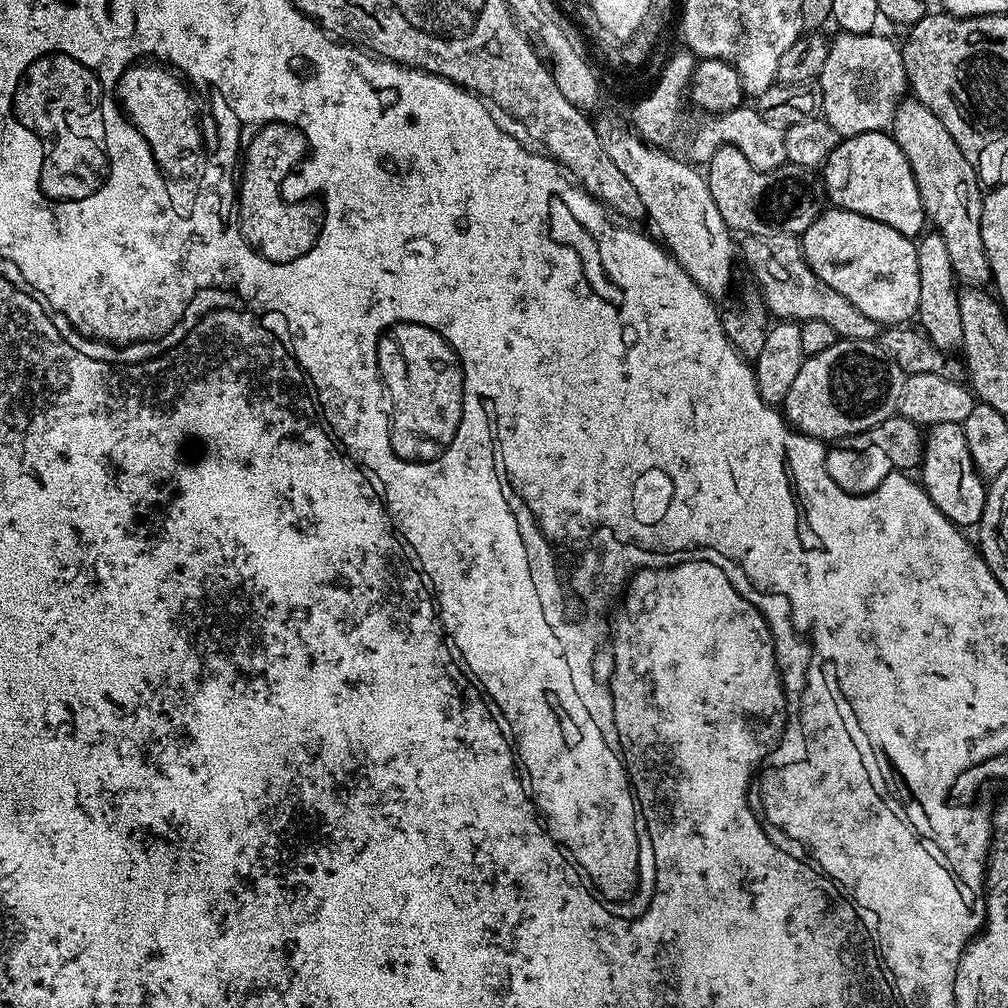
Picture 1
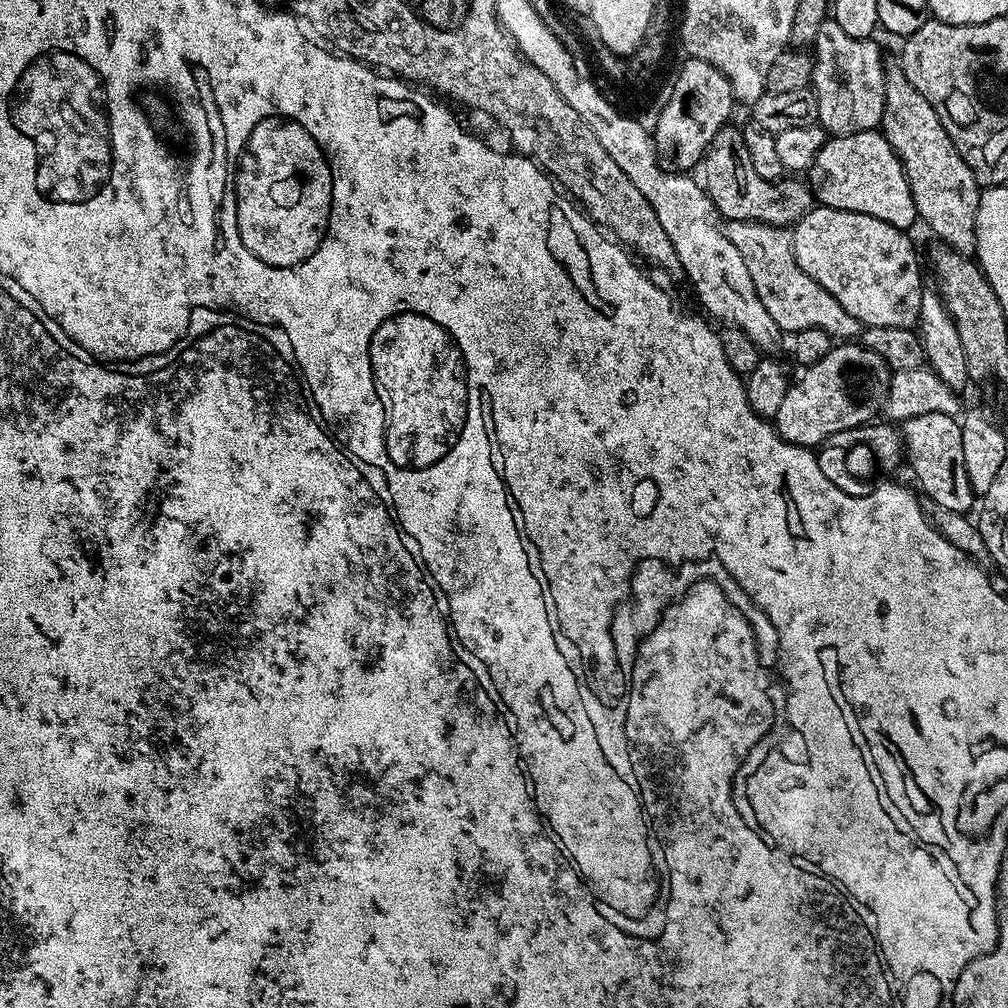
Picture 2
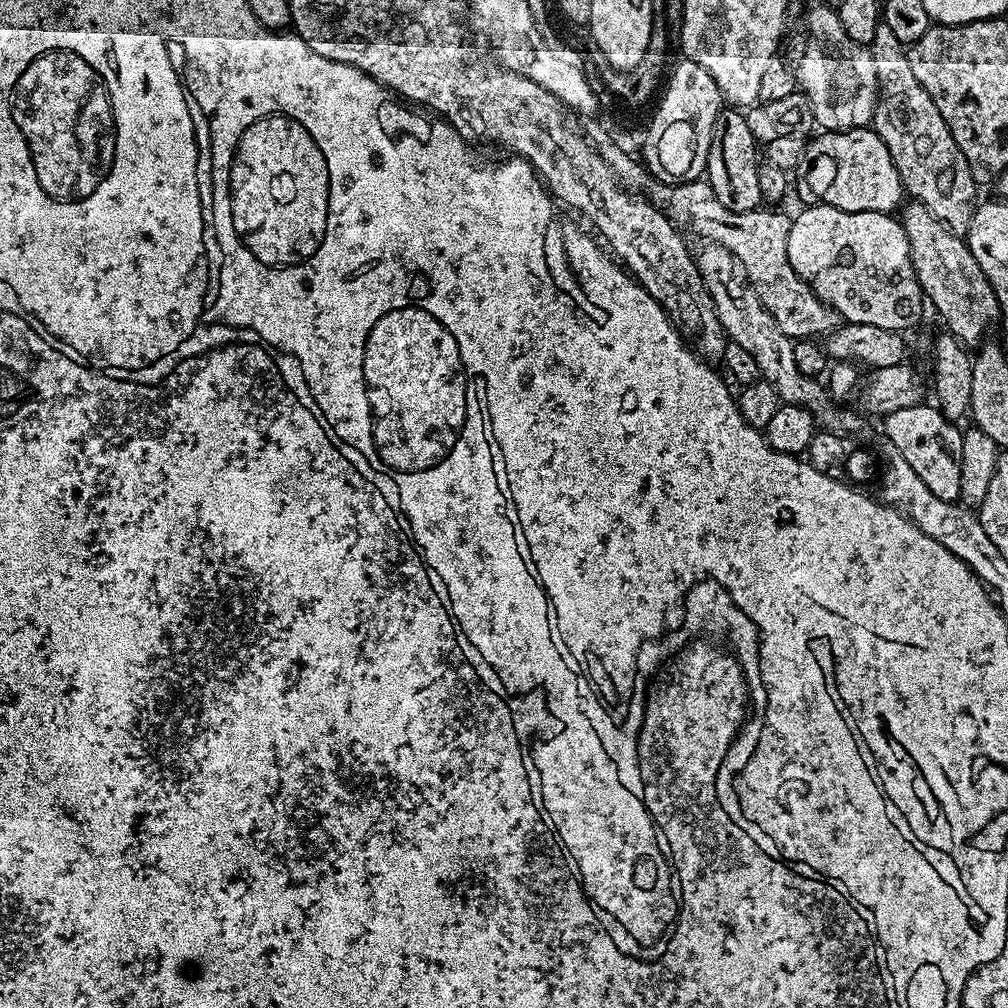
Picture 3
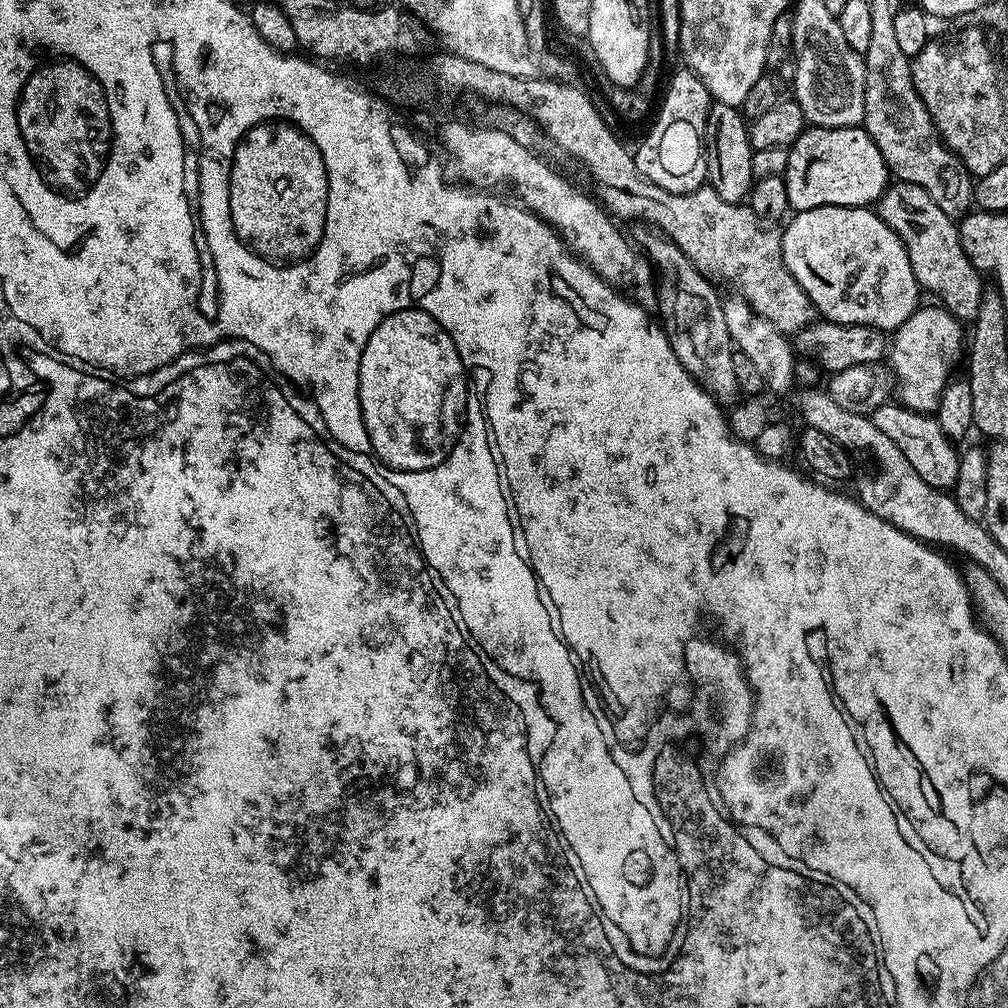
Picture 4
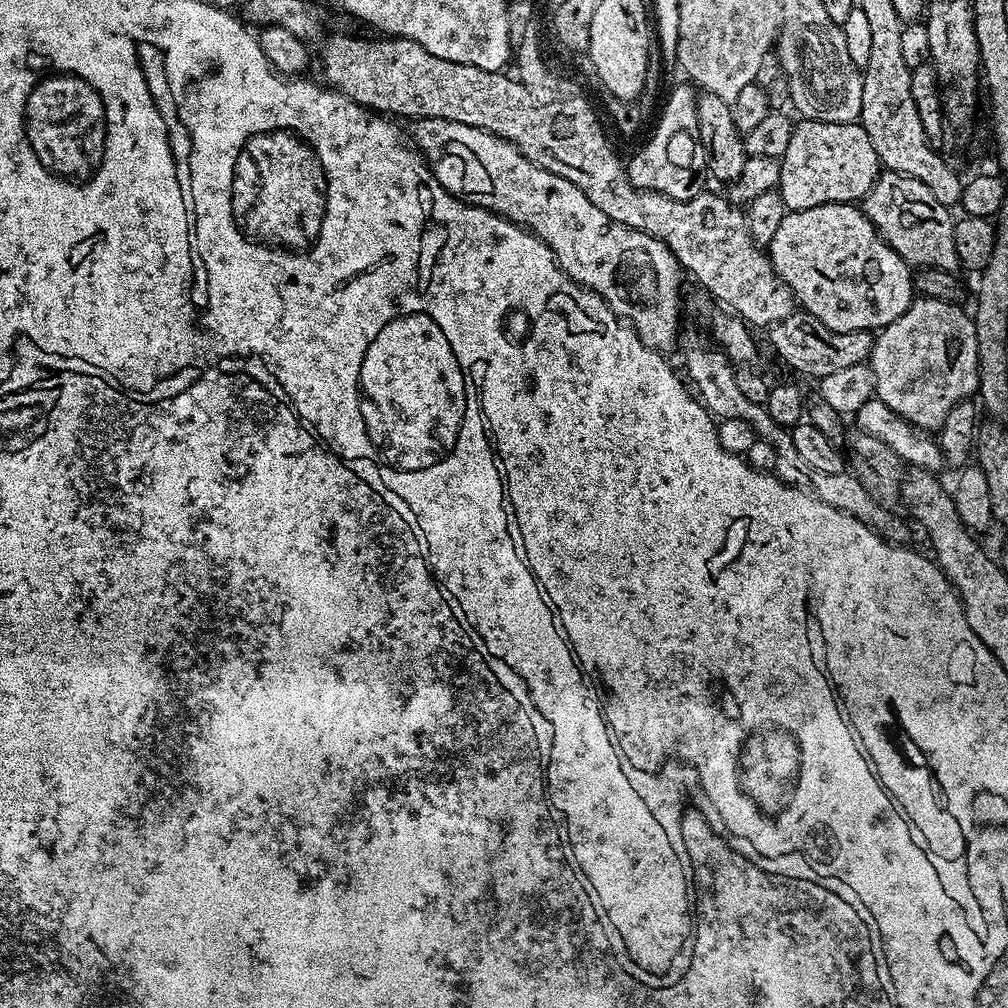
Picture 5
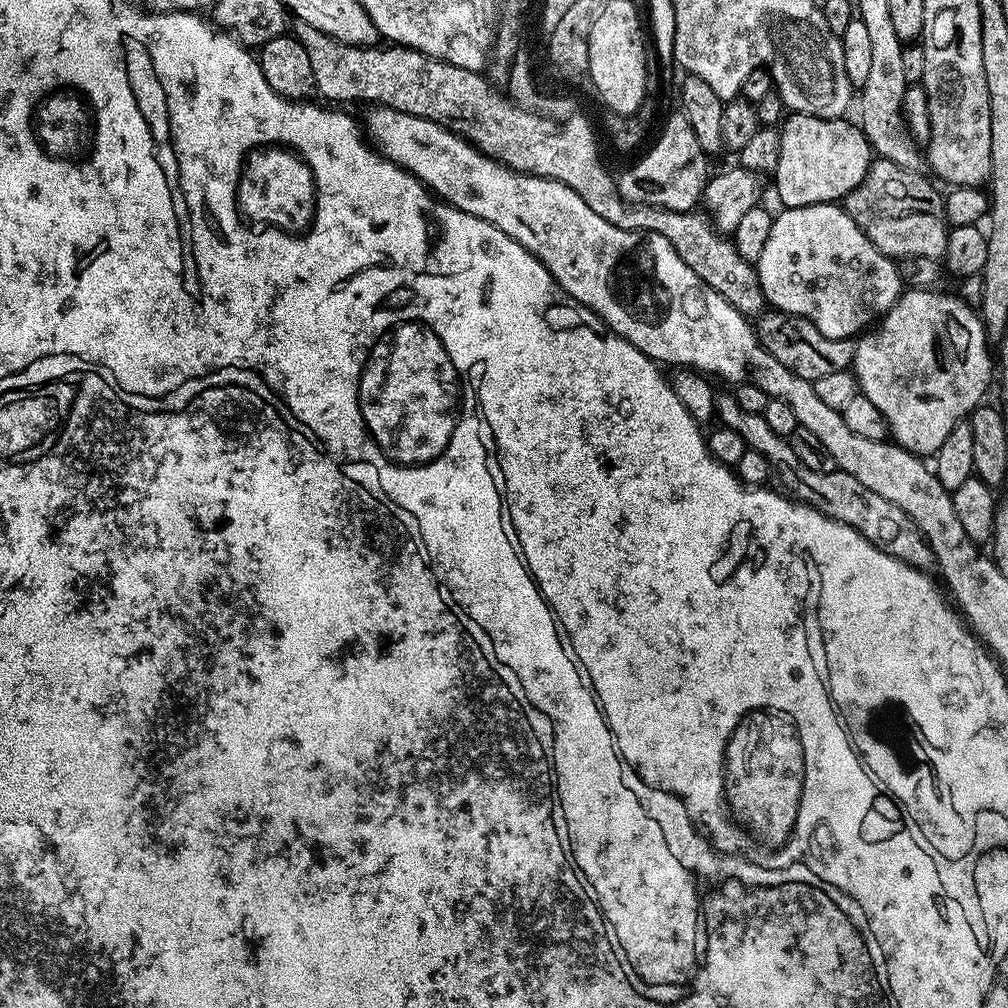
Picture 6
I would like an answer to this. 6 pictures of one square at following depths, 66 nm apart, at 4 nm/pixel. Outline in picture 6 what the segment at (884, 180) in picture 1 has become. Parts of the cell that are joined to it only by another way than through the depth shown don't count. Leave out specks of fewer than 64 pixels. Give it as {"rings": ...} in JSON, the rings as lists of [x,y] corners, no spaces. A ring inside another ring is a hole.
{"rings":[[[793,112],[779,125],[780,149],[778,150],[778,166],[774,173],[776,192],[780,195],[781,205],[784,208],[801,208],[811,204],[831,204],[843,201],[854,186],[866,178],[868,167],[872,165],[874,153],[864,137],[864,131],[859,123],[848,121],[848,118],[827,120],[810,114]]]}

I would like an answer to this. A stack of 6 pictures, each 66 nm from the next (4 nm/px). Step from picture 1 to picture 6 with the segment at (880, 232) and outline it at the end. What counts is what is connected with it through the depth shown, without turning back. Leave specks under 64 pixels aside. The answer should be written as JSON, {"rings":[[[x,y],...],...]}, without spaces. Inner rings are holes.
{"rings":[[[836,202],[777,211],[770,226],[770,238],[766,238],[766,246],[762,249],[762,258],[754,261],[754,267],[765,301],[775,311],[806,318],[818,326],[826,338],[847,340],[863,333],[881,313],[896,305],[902,291],[897,261],[882,254],[882,250],[878,250],[862,230],[858,230],[848,211]]]}

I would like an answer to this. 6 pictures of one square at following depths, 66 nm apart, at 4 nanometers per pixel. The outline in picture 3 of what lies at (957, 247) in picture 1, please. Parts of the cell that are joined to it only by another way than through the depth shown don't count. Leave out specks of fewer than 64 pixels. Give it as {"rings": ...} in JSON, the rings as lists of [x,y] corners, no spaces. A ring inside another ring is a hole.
{"rings":[[[880,23],[878,34],[870,46],[874,58],[874,74],[878,78],[876,105],[870,125],[886,142],[890,158],[904,183],[904,191],[915,203],[926,206],[934,218],[941,220],[954,234],[967,237],[970,222],[978,207],[978,185],[970,166],[954,142],[954,134],[946,126],[934,98],[922,90],[914,70],[910,70],[906,45],[894,38],[890,26]]]}

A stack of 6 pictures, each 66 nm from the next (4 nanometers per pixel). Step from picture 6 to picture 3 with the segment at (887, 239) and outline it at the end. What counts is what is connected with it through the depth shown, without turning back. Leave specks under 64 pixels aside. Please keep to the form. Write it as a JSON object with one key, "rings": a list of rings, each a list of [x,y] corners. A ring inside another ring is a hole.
{"rings":[[[908,202],[903,205],[898,219],[901,226],[906,230],[906,238],[910,242],[910,258],[914,266],[914,274],[918,278],[921,290],[924,291],[927,303],[940,308],[940,316],[944,319],[943,327],[957,337],[965,346],[976,346],[989,335],[988,327],[1002,316],[1000,300],[996,297],[996,289],[990,286],[988,273],[982,270],[980,260],[970,254],[967,239],[951,232],[944,223],[926,206],[915,202]]]}

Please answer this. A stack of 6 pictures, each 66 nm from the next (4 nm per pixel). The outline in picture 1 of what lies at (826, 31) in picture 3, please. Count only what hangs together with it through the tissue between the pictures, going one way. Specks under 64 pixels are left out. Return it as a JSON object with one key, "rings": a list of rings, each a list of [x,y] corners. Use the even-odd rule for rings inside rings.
{"rings":[[[840,32],[831,37],[828,45],[828,57],[818,77],[824,91],[822,116],[841,138],[885,131],[896,107],[905,99],[908,75],[901,45],[888,36],[876,35],[851,36],[849,32]]]}

